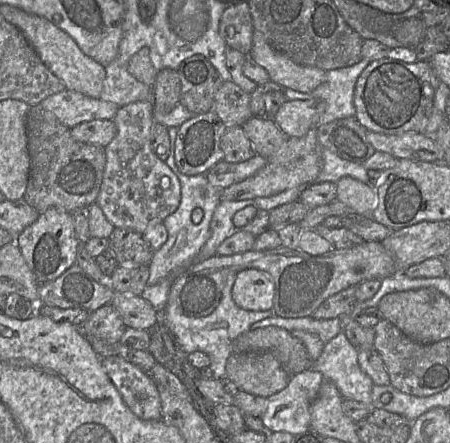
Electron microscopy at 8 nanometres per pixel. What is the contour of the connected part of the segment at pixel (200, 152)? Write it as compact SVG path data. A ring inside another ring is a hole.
M210 111L195 115L178 127L175 163L185 175L206 173L223 160L220 137L225 125Z

